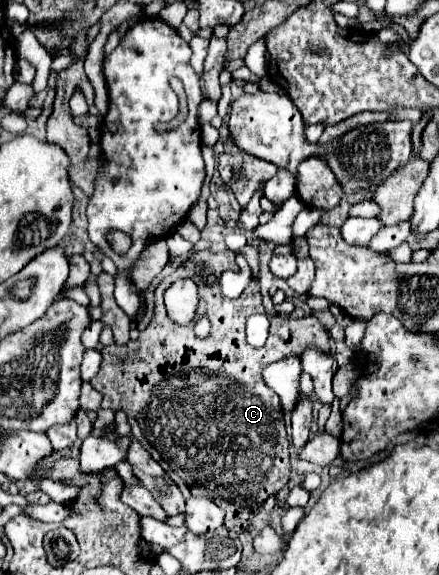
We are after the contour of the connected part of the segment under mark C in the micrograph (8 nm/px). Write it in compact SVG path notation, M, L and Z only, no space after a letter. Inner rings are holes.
M200 251L200 253L194 253L194 255L192 255L184 265L180 265L180 267L178 267L170 277L166 277L166 279L158 285L158 289L156 289L156 309L154 309L154 319L152 319L152 323L150 323L150 325L140 333L140 339L138 339L138 341L130 341L130 343L124 345L124 347L120 347L120 345L106 345L106 347L102 349L102 365L100 365L98 373L92 377L90 383L92 383L92 387L94 387L98 393L102 393L102 407L104 407L104 409L114 409L114 411L124 409L128 417L134 417L134 419L138 421L138 425L140 425L144 437L148 439L148 443L150 443L150 445L160 453L160 457L170 465L170 469L186 481L186 485L190 487L192 495L208 493L208 495L212 495L212 497L220 497L220 505L222 505L222 509L226 511L228 531L242 533L242 531L252 523L252 519L256 517L260 505L262 505L270 495L274 495L276 491L280 491L280 489L290 481L288 435L286 435L286 425L284 425L284 417L282 417L282 409L280 409L280 399L278 399L278 395L276 395L268 385L264 385L264 381L262 381L262 369L264 369L266 365L274 363L274 361L280 361L282 357L292 355L292 353L296 353L301 357L302 353L304 353L310 345L316 345L318 349L330 353L330 345L328 345L328 333L326 333L324 325L322 325L314 315L306 315L306 317L302 317L302 319L280 319L280 317L276 317L276 315L268 315L268 319L270 319L270 337L268 337L268 341L266 341L260 349L250 347L248 341L246 341L246 333L244 333L246 319L248 319L250 315L254 315L254 313L264 313L264 315L266 315L266 309L264 309L264 305L262 305L260 289L258 289L256 283L252 283L250 287L246 287L238 299L228 299L228 297L222 295L222 291L220 291L220 275L222 275L224 271L228 271L228 269L236 269L236 253L234 253L234 251L220 251L220 253ZM180 277L190 277L190 279L198 285L200 305L198 305L198 311L196 311L196 319L200 319L200 317L204 315L204 317L210 319L210 325L212 325L208 337L204 337L204 339L196 337L192 325L190 325L190 327L182 327L182 325L170 321L168 315L166 315L164 291L172 285L174 279L180 279Z

